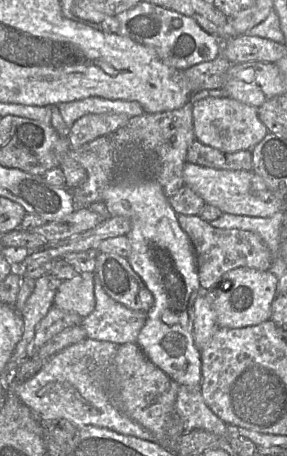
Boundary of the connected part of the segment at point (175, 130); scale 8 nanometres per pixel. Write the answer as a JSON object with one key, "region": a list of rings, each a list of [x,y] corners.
{"region":[[[187,102],[183,107],[170,111],[144,112],[140,116],[130,117],[124,127],[83,144],[77,149],[72,149],[72,158],[86,171],[84,182],[73,189],[69,189],[73,198],[74,211],[89,208],[92,203],[102,200],[105,189],[111,183],[123,179],[127,181],[154,179],[161,185],[167,198],[173,196],[184,185],[183,167],[186,164],[188,148],[195,140],[192,110],[192,103]]]}

